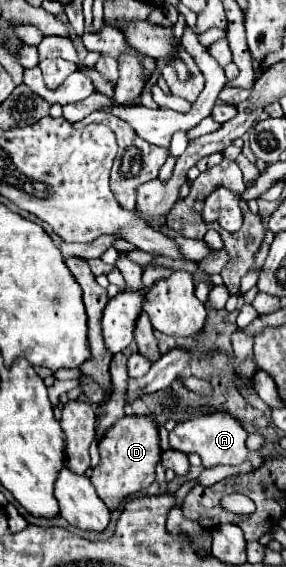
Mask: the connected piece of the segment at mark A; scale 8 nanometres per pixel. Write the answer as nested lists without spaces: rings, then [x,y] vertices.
[[[211,412],[211,414],[203,414],[197,416],[193,420],[185,420],[179,422],[173,432],[169,432],[169,442],[171,448],[179,450],[179,452],[197,452],[203,458],[203,466],[205,468],[213,468],[217,464],[231,464],[231,466],[239,466],[245,461],[250,461],[254,470],[261,468],[264,464],[264,456],[261,453],[255,453],[247,448],[247,432],[241,426],[241,422],[231,414],[223,414],[223,412]]]

